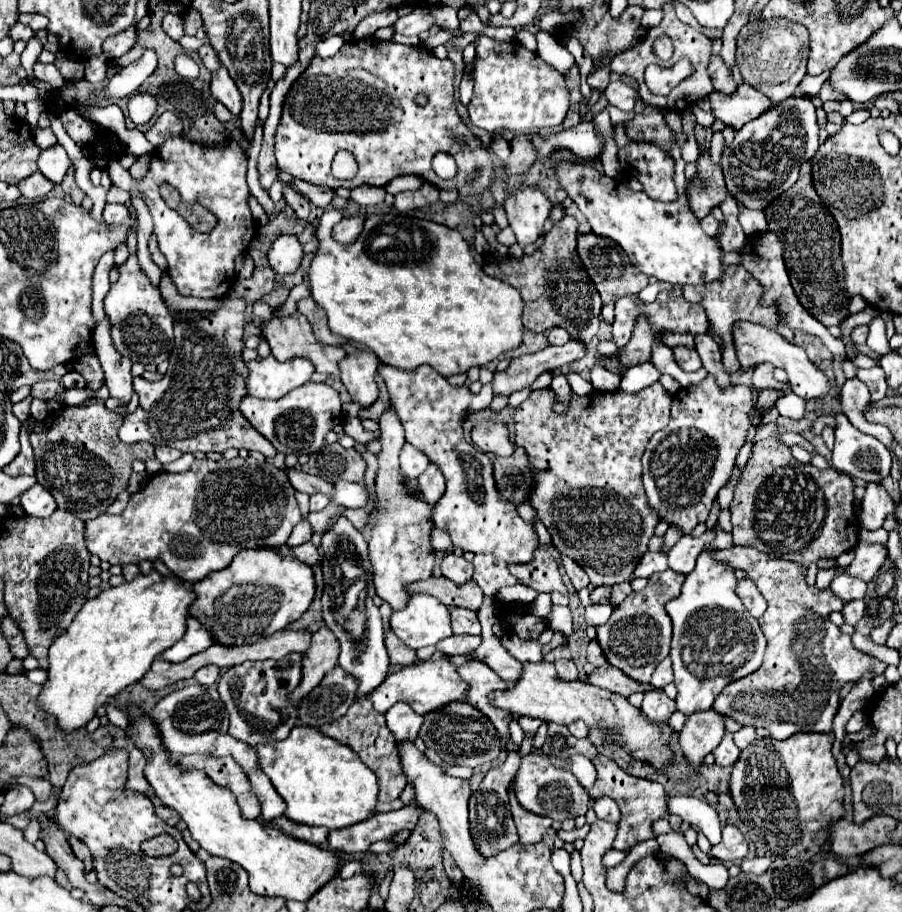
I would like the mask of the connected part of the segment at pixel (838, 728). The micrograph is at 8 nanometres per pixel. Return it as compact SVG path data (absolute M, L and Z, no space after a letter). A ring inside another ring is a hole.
M867 673L863 675L855 685L853 689L849 691L849 695L843 699L841 707L839 707L839 715L835 717L835 745L833 745L833 757L839 765L839 771L843 775L843 779L847 781L849 779L849 771L851 767L847 765L845 761L845 755L843 755L843 737L847 735L845 727L847 727L847 721L851 719L851 715L855 711L859 711L865 703L869 703L869 699L875 695L875 689L873 689L873 675Z

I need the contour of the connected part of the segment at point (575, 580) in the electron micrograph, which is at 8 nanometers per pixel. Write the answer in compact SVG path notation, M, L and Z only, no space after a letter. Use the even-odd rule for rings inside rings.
M563 557L563 567L565 567L565 571L567 571L567 575L569 575L571 585L575 587L575 591L579 591L579 589L583 589L583 587L587 587L587 585L589 585L587 573L585 573L585 571L575 563L575 561L571 561L571 559Z

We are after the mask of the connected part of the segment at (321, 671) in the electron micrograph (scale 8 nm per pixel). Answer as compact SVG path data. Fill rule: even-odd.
M321 627L311 637L309 649L303 653L303 679L301 685L291 693L291 701L297 705L307 691L317 687L327 671L331 671L337 665L339 655L339 643L331 629Z

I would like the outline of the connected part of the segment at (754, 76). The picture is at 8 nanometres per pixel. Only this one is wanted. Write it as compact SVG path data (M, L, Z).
M759 19L747 23L737 39L737 65L741 77L755 89L763 91L773 103L795 95L799 83L807 75L809 31L805 25L787 19Z

